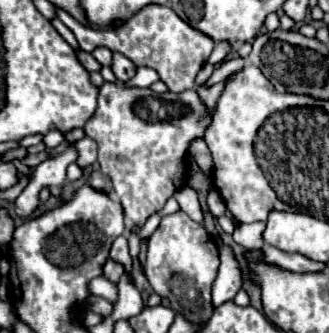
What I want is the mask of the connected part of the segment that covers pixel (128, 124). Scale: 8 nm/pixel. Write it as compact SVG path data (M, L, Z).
M104 82L98 94L98 108L84 124L86 136L98 144L98 164L108 176L114 196L122 202L130 222L142 226L150 214L162 210L166 200L186 182L186 150L192 138L204 134L212 114L206 114L196 90L184 94L156 94L150 88L128 88L118 82Z

